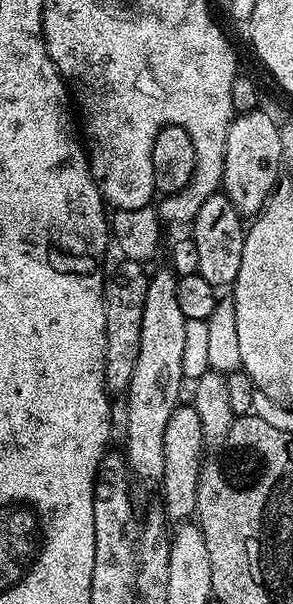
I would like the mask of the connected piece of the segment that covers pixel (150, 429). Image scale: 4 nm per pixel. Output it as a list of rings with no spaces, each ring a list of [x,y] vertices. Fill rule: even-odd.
[[[170,268],[152,270],[146,288],[146,308],[142,308],[142,336],[138,344],[138,364],[134,364],[134,376],[130,376],[130,384],[126,391],[129,402],[127,413],[127,435],[122,443],[128,468],[133,479],[141,478],[144,482],[159,483],[164,476],[166,456],[162,452],[162,440],[166,436],[166,424],[170,424],[170,416],[181,405],[180,385],[186,382],[184,376],[184,352],[186,350],[186,324],[188,319],[182,316],[182,308],[178,304],[177,275]]]

